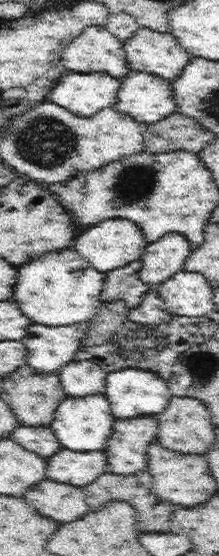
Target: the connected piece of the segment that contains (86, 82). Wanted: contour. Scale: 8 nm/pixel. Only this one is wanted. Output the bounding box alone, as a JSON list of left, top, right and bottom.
[46,72,121,118]

